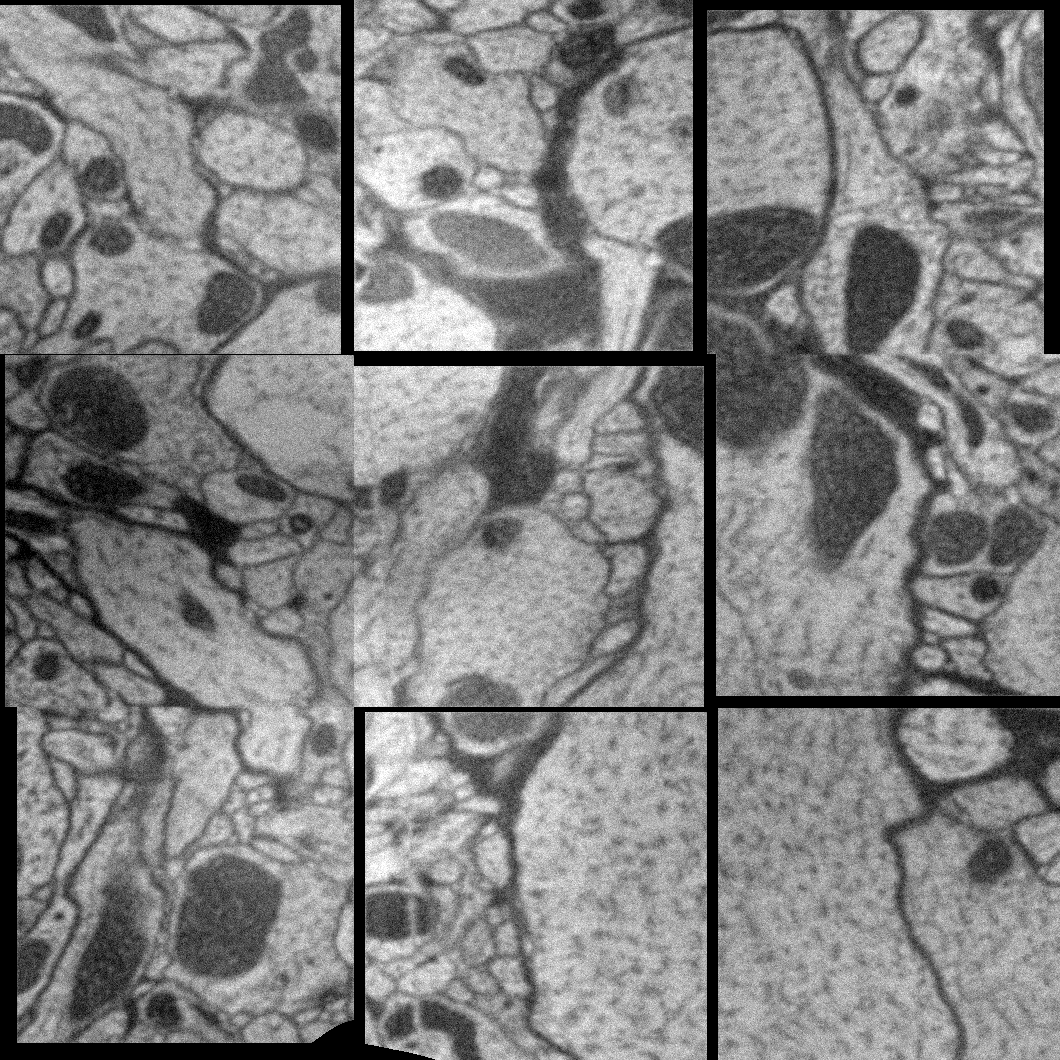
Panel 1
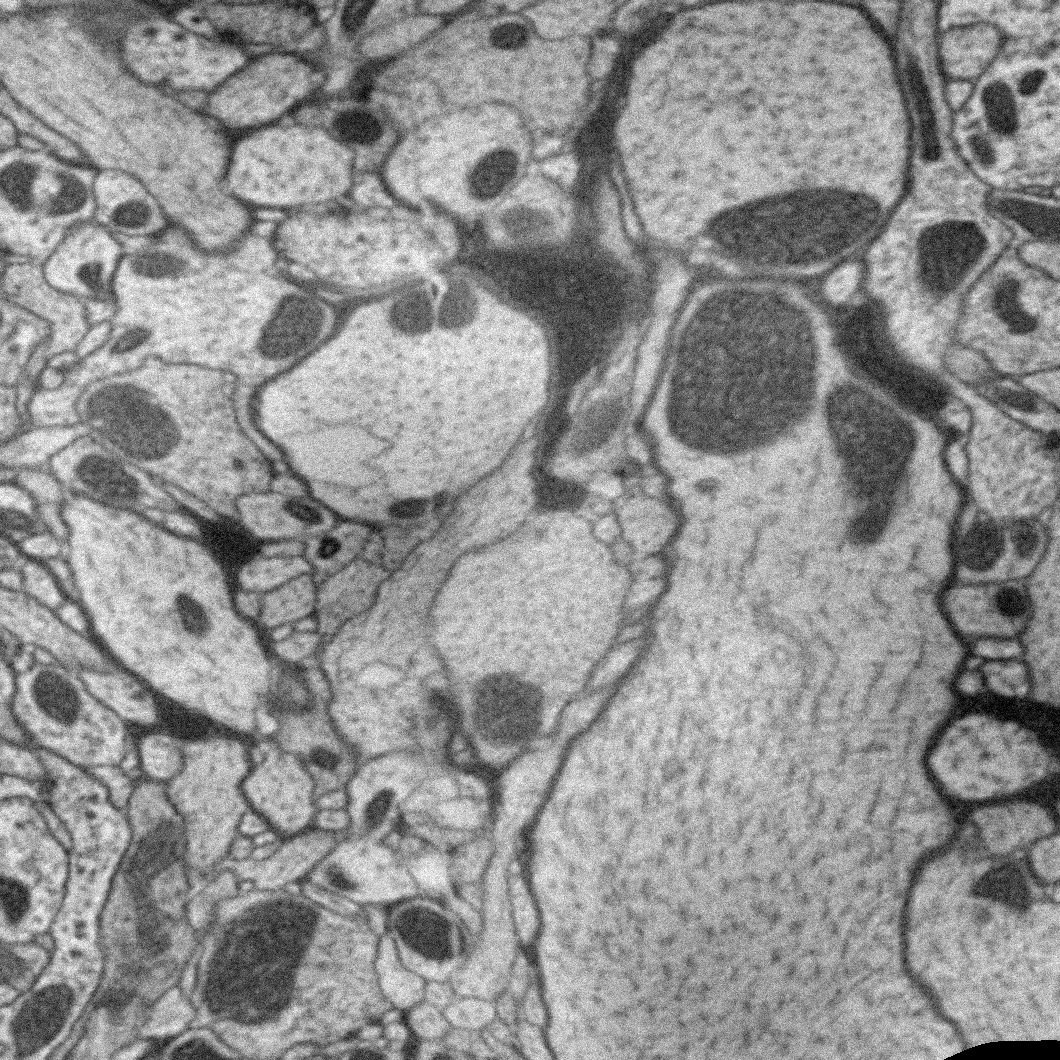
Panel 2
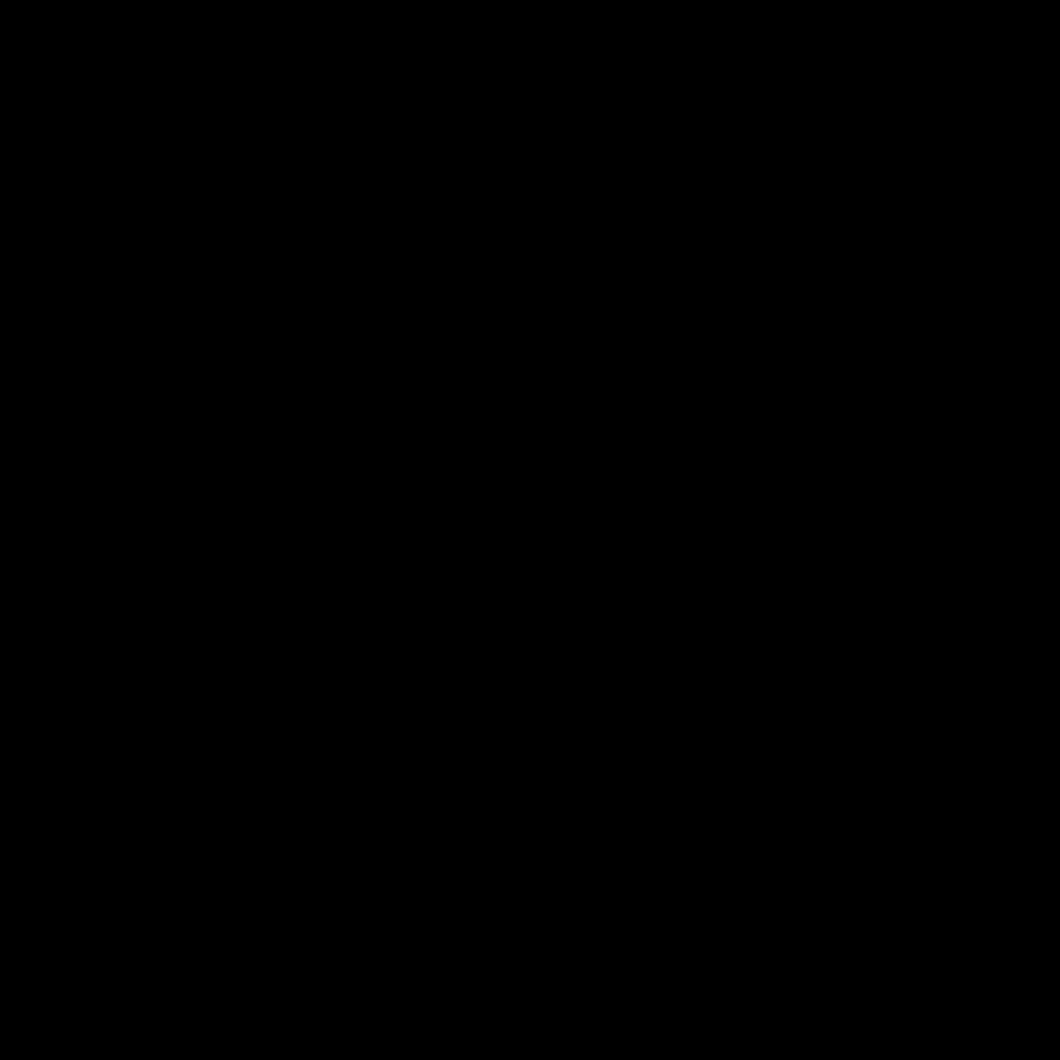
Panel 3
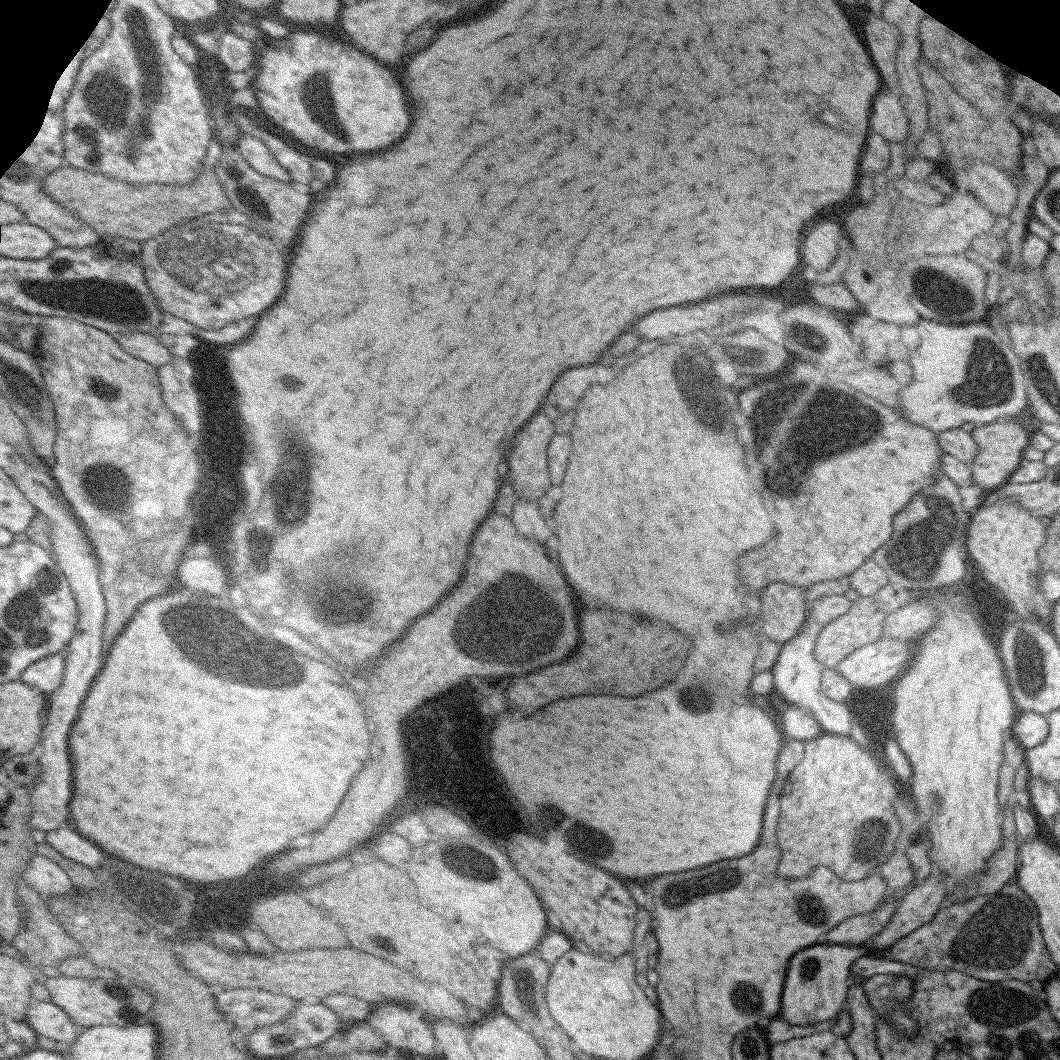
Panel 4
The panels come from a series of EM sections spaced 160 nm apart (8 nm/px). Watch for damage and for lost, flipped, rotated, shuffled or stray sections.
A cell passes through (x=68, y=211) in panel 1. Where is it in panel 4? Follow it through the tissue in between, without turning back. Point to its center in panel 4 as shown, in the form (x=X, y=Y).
(x=814, y=989)

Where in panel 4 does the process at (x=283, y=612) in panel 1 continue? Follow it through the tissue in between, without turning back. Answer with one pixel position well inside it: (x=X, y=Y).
(x=868, y=579)

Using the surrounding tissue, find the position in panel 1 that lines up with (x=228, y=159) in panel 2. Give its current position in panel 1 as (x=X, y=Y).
(x=182, y=124)

